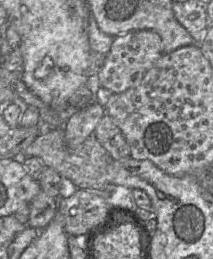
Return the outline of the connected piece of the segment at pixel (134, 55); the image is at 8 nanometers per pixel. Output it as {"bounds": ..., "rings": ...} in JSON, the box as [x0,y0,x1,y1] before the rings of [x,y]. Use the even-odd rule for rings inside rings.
{"bounds":[98,31,163,93],"rings":[[[131,31],[114,37],[110,51],[105,55],[104,65],[98,73],[100,87],[112,93],[123,93],[137,86],[163,54],[162,39],[155,31]]]}

